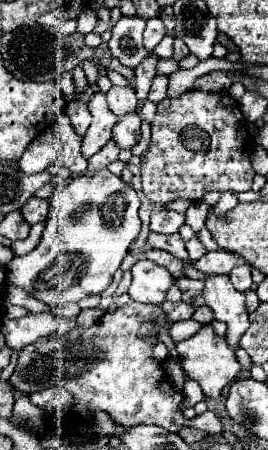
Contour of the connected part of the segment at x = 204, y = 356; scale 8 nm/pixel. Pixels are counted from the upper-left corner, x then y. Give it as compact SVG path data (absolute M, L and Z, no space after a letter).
M203 325L193 337L179 341L177 353L179 353L179 363L185 369L185 373L201 385L201 389L207 397L219 397L223 387L227 383L231 383L235 379L235 375L241 371L235 351L231 347L227 347L227 341L223 337L219 337L219 341L217 341L217 335L211 325Z

